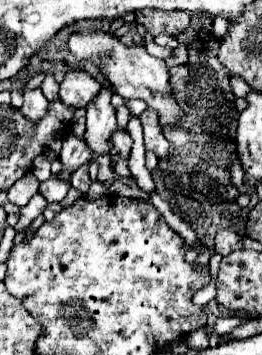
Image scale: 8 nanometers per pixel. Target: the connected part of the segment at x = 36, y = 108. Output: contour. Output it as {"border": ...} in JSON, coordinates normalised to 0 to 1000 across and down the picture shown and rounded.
{"border":[[[137,248],[137,254],[107,254],[92,259],[92,299],[76,304],[107,338],[122,344],[145,344],[153,332],[176,327],[176,310],[183,310],[183,282],[168,276],[160,254]]]}

